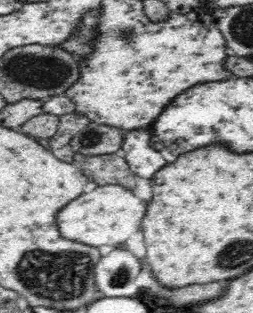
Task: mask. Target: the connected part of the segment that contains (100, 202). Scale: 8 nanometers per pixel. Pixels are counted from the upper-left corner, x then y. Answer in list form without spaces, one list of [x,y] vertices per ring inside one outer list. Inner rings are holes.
[[[99,185],[90,194],[82,194],[79,198],[66,204],[56,218],[56,226],[60,234],[68,240],[76,240],[88,246],[101,248],[104,245],[114,248],[126,242],[143,220],[148,204],[133,194],[132,190],[120,185]]]

